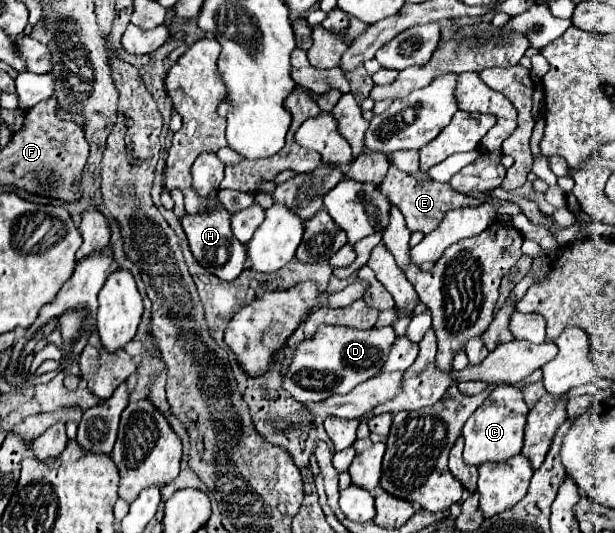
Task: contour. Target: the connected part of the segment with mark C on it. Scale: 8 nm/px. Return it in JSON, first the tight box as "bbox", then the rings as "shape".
{"bbox":[463,384,529,466],"shape":[[[497,384],[483,402],[483,406],[479,406],[463,426],[463,436],[465,436],[463,460],[467,464],[479,466],[489,460],[507,460],[519,454],[523,448],[523,430],[527,414],[529,408],[523,400],[521,388],[511,384]]]}

